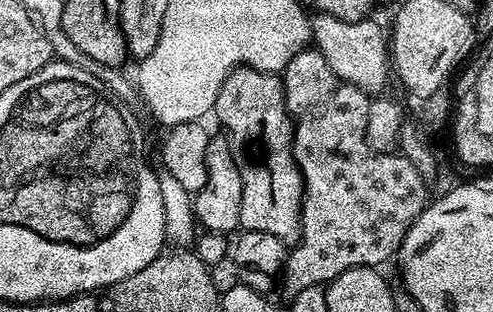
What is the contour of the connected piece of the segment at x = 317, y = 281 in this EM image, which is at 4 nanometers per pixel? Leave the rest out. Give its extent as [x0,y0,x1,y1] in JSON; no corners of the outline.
[280,48,428,295]

